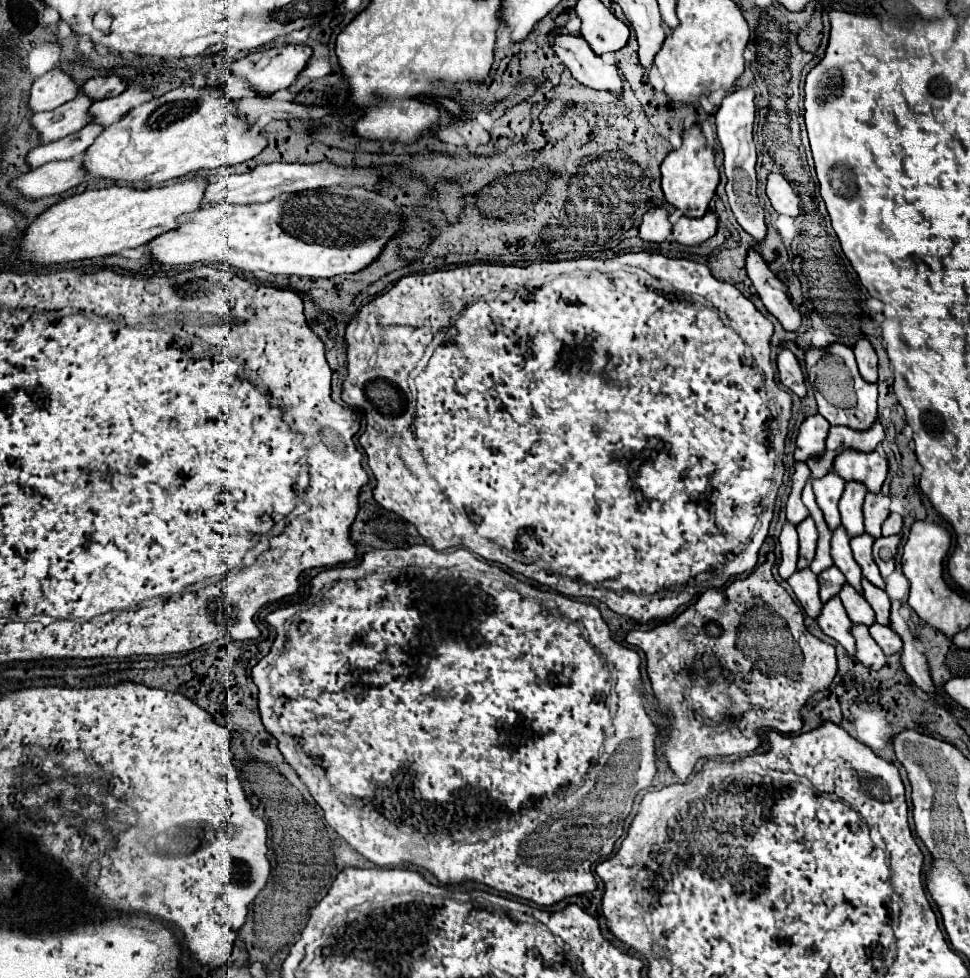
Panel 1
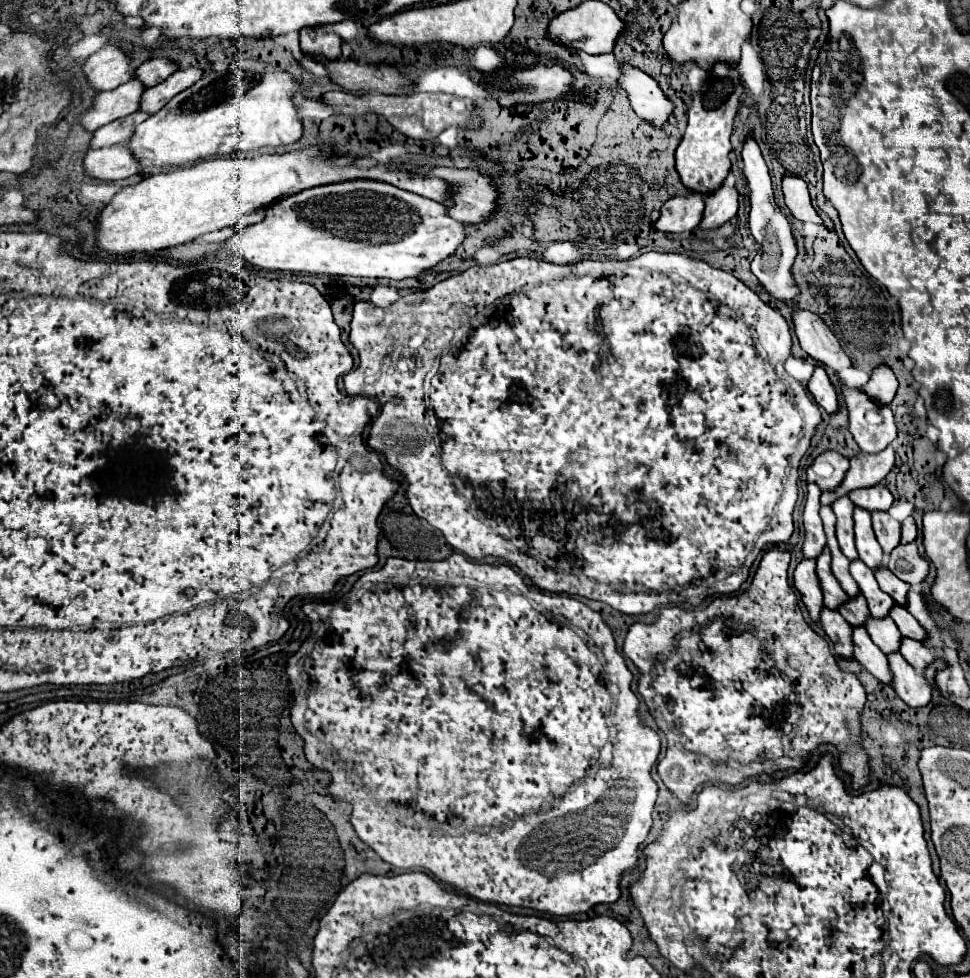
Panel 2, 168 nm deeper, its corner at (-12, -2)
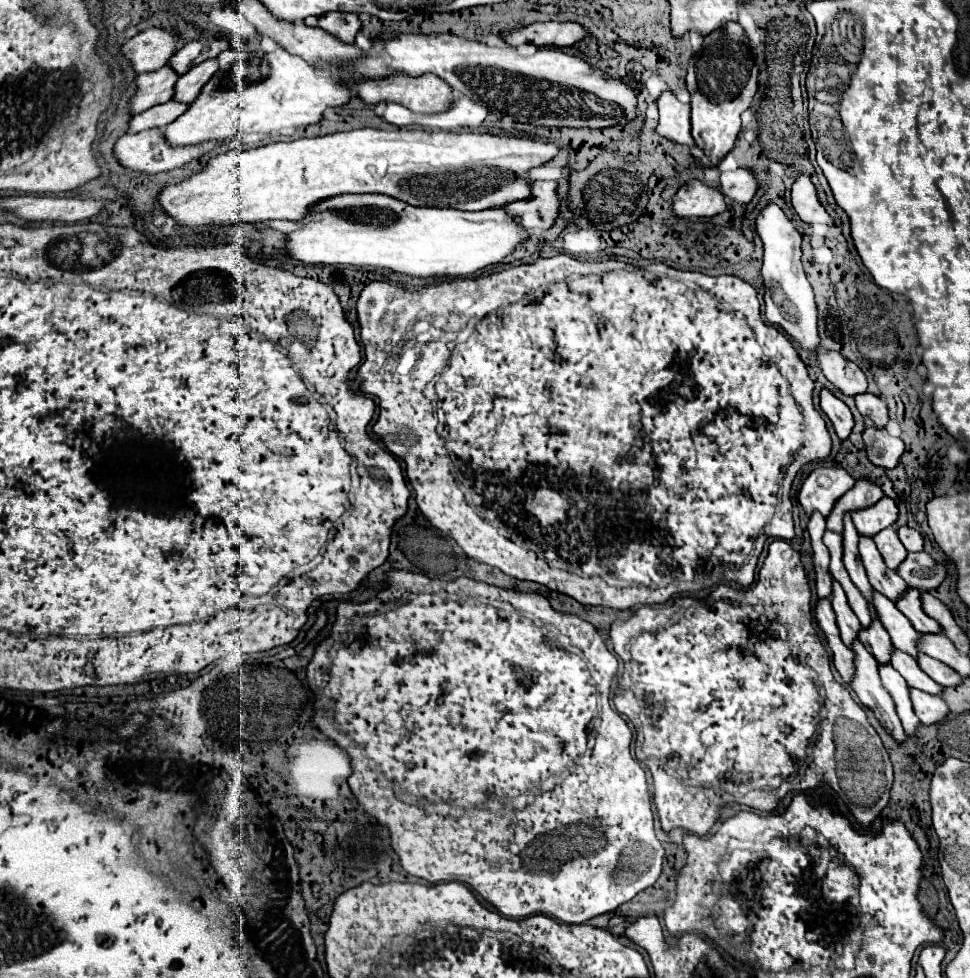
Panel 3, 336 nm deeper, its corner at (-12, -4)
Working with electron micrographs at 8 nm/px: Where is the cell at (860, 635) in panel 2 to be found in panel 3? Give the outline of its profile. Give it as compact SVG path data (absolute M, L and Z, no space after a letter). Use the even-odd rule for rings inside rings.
M880 665L880 679L884 683L884 687L892 693L892 699L896 703L896 711L898 717L904 725L906 735L914 735L920 727L920 719L916 717L914 709L912 709L912 701L910 701L910 693L908 693L908 683L904 681L904 677L900 677L900 673L896 669L892 669L892 665Z

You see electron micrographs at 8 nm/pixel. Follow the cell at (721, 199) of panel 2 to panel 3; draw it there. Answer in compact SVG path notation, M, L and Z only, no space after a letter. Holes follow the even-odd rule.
M740 167L736 171L724 171L720 175L720 183L722 183L720 191L724 193L724 197L732 199L734 203L750 203L760 187L756 173L748 167Z

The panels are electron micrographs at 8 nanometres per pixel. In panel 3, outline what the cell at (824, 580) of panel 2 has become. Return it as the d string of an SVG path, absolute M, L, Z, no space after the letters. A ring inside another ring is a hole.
M834 581L834 593L832 593L832 607L834 613L838 617L838 627L840 627L840 637L844 641L844 645L852 645L852 641L858 637L858 633L862 631L862 625L858 621L858 617L852 613L846 597L844 597L844 589L838 585L838 581Z

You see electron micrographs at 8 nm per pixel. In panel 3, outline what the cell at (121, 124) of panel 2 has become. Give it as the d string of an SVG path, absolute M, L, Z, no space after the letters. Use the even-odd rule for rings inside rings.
M168 101L164 105L156 105L156 107L152 107L144 113L138 113L130 121L130 133L138 133L138 131L144 131L144 129L152 129L152 127L164 127L172 119L180 117L180 113L184 113L188 109L188 105L190 103Z

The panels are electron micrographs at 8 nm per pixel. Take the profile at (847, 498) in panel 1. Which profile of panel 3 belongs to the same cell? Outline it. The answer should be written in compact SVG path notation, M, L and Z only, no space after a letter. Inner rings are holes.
M860 537L860 555L870 579L870 585L882 593L884 597L888 597L890 601L898 601L906 591L908 591L908 583L892 569L888 569L874 545L872 539L868 537Z

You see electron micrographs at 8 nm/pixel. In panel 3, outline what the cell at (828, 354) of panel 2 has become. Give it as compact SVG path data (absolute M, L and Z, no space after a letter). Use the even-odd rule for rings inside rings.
M838 351L820 353L818 361L822 363L822 373L826 375L826 379L840 393L844 393L848 397L856 397L860 393L866 393L866 389L868 389L866 375L862 373L862 369L856 363L846 361Z

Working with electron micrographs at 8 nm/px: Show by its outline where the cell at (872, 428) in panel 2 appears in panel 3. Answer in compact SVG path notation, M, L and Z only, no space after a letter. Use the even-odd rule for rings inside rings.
M872 425L866 427L864 431L864 445L868 459L884 469L894 469L900 461L900 455L904 453L904 443L902 439L890 437L886 429L876 429Z

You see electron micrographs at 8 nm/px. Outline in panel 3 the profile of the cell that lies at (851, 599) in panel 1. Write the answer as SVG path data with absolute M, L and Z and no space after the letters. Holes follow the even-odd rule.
M894 649L890 663L892 663L892 667L906 679L906 683L908 683L910 687L920 689L920 691L924 691L924 693L932 693L932 695L936 695L936 697L942 697L942 691L944 691L944 689L942 689L940 685L936 685L936 681L932 681L930 677L924 677L924 673L920 673L918 663L916 663L910 655Z

